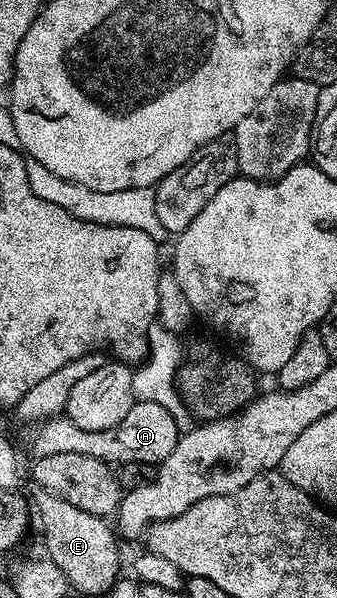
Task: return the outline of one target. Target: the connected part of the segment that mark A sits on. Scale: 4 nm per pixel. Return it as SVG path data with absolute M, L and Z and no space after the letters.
M137 401L132 406L130 415L118 423L118 427L106 427L106 431L82 431L82 427L74 427L74 423L66 415L53 417L43 422L40 434L33 443L33 454L36 457L46 455L90 455L94 459L102 459L109 463L141 461L150 467L159 466L160 462L174 451L177 441L182 436L182 429L176 426L173 410L162 407L158 403Z

